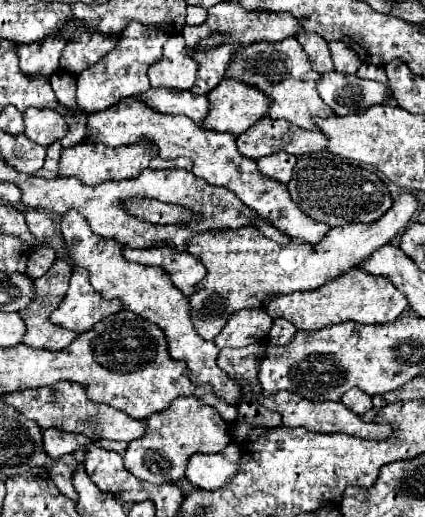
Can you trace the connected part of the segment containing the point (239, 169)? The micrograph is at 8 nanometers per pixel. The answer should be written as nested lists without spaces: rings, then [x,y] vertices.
[[[127,98],[119,102],[117,106],[111,106],[111,110],[103,110],[99,114],[87,114],[87,142],[101,142],[107,146],[123,146],[123,144],[135,144],[139,140],[149,140],[159,146],[161,158],[179,158],[187,156],[193,160],[193,174],[209,182],[211,186],[223,186],[237,194],[237,198],[251,208],[261,218],[269,220],[275,228],[289,234],[291,238],[301,238],[303,242],[317,244],[331,228],[323,222],[315,222],[309,218],[295,202],[291,200],[287,192],[287,184],[275,182],[263,174],[259,174],[255,160],[249,160],[239,154],[235,136],[223,132],[209,132],[201,126],[195,126],[195,122],[187,120],[185,116],[171,116],[171,114],[159,114],[145,106],[141,100]]]

